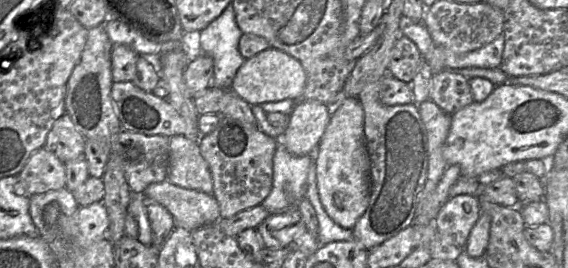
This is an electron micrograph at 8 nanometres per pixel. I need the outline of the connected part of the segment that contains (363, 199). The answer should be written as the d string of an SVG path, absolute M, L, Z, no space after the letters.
M345 98L332 112L318 145L314 166L318 194L325 211L335 223L352 230L368 207L370 192L370 159L364 135L364 110L357 98Z

